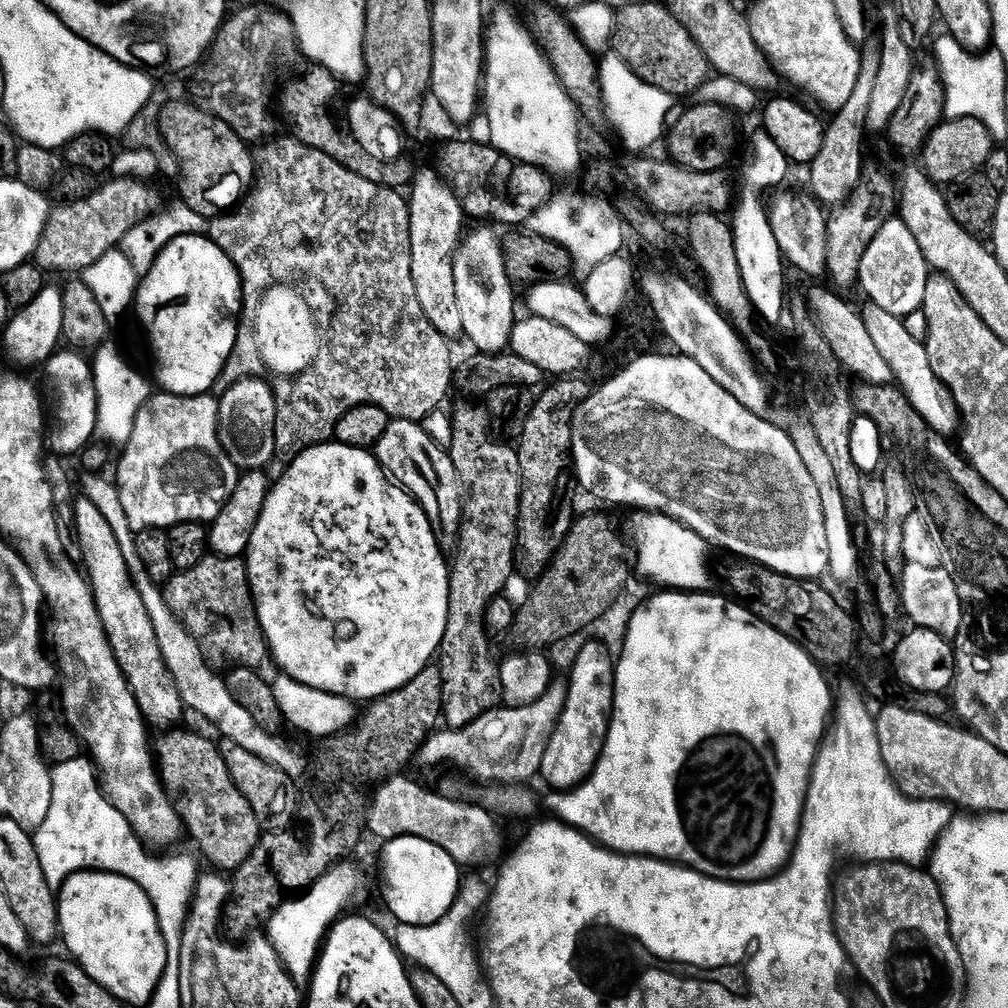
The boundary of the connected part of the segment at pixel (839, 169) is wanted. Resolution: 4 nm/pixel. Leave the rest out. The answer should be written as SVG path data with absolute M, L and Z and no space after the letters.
M874 45L861 49L860 70L857 82L847 101L835 111L830 124L825 127L824 136L817 156L809 165L811 195L823 205L833 206L838 199L838 184L857 182L864 164L862 160L862 140L866 137L864 120L867 116L867 106L871 100L871 90L878 77L881 56Z

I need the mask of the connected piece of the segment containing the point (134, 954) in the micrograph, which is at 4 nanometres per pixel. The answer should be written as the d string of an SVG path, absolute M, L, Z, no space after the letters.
M99 870L75 872L61 884L64 885L58 888L59 935L62 940L64 936L64 944L69 952L67 955L79 964L94 982L127 1006L145 1006L151 1002L163 977L164 967L167 966L170 948L160 933L156 912L146 890L128 877Z

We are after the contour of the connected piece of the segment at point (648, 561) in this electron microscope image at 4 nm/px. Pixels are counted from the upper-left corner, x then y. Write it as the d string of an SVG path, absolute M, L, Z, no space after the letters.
M637 511L632 520L631 547L636 547L636 564L644 576L649 576L664 590L707 593L712 584L712 572L708 569L708 541L685 524L666 516L663 512Z

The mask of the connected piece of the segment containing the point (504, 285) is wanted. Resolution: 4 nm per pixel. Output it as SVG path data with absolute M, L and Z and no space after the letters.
M488 228L469 231L457 247L452 258L453 290L458 318L462 322L464 338L475 347L477 353L498 355L511 343L516 314L510 308L508 298L514 286L505 273L503 247L499 237Z

